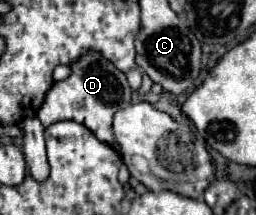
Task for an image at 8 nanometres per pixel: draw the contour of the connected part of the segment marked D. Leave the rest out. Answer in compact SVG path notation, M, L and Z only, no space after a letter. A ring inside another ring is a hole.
M85 51L77 61L71 65L71 75L63 81L53 83L53 87L47 91L43 105L37 111L39 121L47 127L49 123L57 123L61 119L73 119L87 129L93 131L97 139L103 143L113 143L113 129L111 121L115 111L125 109L131 103L131 87L125 79L125 73L119 71L111 61L107 61L97 51Z

